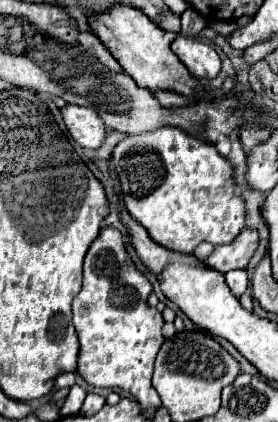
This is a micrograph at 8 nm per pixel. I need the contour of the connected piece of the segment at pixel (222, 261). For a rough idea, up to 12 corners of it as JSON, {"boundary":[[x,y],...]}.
{"boundary":[[246,228],[232,244],[216,246],[206,264],[222,274],[248,266],[258,230]]}

